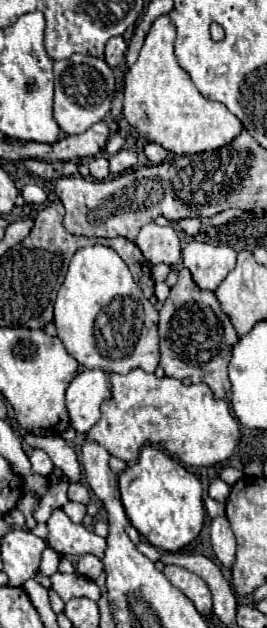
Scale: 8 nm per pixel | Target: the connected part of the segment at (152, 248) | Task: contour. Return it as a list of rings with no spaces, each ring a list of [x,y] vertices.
[[[149,223],[141,229],[135,245],[141,249],[141,253],[153,263],[165,263],[169,267],[177,265],[181,261],[181,243],[177,231],[167,225],[159,227],[155,223]]]

